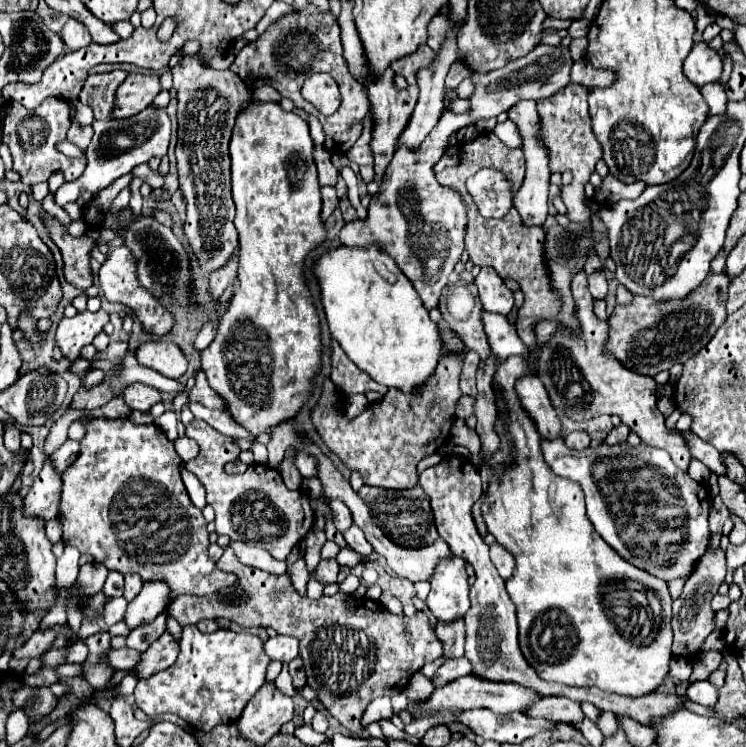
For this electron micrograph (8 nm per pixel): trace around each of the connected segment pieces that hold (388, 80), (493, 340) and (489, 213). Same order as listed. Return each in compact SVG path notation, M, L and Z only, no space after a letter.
M386 70L376 82L368 82L368 96L370 96L370 110L372 110L372 118L374 118L374 132L372 132L372 154L374 154L374 180L368 184L368 194L376 194L380 188L380 182L384 178L384 172L392 160L392 154L396 150L396 140L400 136L400 132L404 130L404 126L410 120L410 114L416 106L418 100L418 86L410 86L404 90L396 90L392 86L392 78L394 72Z
M484 310L482 322L484 322L484 332L488 336L492 354L496 356L498 364L510 356L528 358L528 348L524 346L524 342L516 334L516 326L512 322L508 322L506 316L492 314L492 312Z
M480 170L466 180L466 188L484 218L502 218L512 208L510 182L498 170Z

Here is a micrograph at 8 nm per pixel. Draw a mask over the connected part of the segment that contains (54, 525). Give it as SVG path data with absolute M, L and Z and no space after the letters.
M52 518L52 522L46 522L46 536L50 542L60 542L62 526L60 526L58 518Z

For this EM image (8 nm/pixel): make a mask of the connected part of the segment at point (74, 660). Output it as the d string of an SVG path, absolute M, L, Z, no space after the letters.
M82 640L68 646L68 664L82 664L88 656L88 648Z

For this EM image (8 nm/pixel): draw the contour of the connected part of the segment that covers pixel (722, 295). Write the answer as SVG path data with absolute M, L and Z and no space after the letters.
M708 274L708 278L692 294L688 294L688 298L678 302L656 304L650 298L638 296L630 306L616 306L608 318L608 350L628 370L644 376L656 376L662 370L670 370L672 364L684 364L690 356L702 350L704 344L708 344L726 320L726 300L728 292L724 292L724 274Z

